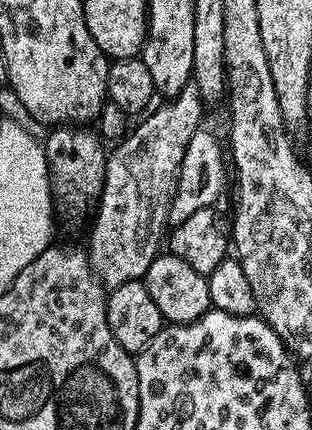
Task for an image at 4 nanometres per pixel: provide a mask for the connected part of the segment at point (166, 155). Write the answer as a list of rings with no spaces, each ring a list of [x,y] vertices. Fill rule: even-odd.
[[[192,82],[164,104],[166,106],[158,110],[150,109],[138,121],[142,122],[138,126],[136,123],[131,132],[108,151],[105,160],[105,187],[95,206],[87,249],[93,273],[109,288],[144,279],[147,268],[151,268],[157,258],[187,144],[191,144],[191,136],[203,126],[201,117],[206,107]]]

